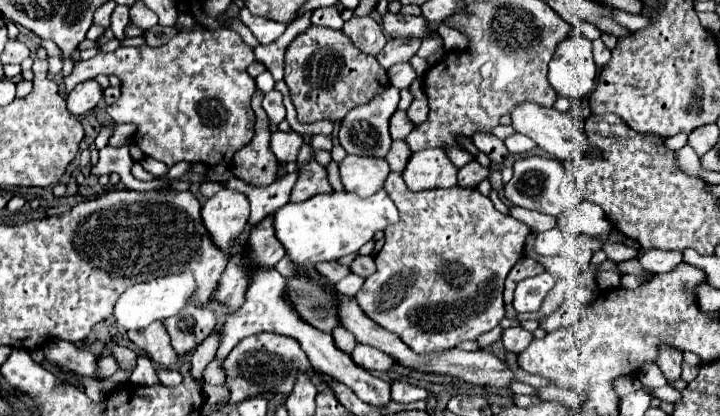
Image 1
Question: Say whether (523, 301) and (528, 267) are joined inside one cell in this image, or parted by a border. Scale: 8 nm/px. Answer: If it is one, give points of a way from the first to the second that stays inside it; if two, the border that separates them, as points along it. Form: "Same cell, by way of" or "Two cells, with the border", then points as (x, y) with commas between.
Two cells, with the border (511, 304), (514, 301), (514, 292), (516, 291), (517, 285), (522, 280), (533, 278), (534, 276), (542, 274), (542, 272), (545, 271)

